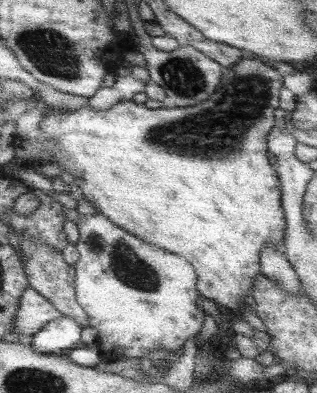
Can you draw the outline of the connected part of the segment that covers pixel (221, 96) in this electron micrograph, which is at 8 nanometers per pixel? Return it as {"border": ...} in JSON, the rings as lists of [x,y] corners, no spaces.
{"border":[[[241,59],[233,68],[222,70],[220,83],[215,92],[208,100],[189,106],[187,108],[157,108],[151,110],[145,105],[137,105],[133,101],[121,101],[109,109],[91,109],[89,106],[81,107],[75,112],[51,112],[49,111],[39,123],[41,132],[50,141],[55,142],[53,151],[43,150],[36,144],[31,144],[25,139],[16,136],[17,158],[20,162],[28,165],[41,165],[47,163],[58,164],[65,172],[73,175],[75,185],[83,191],[83,196],[97,212],[106,216],[113,224],[125,229],[125,232],[143,240],[145,243],[172,252],[187,262],[195,269],[197,277],[196,287],[201,298],[207,298],[217,305],[231,308],[231,310],[243,311],[246,306],[245,297],[252,294],[254,289],[254,277],[260,274],[260,254],[263,247],[271,245],[282,251],[286,222],[284,210],[281,204],[281,193],[279,190],[279,179],[275,166],[267,159],[268,148],[266,147],[266,136],[275,127],[273,111],[279,108],[279,92],[283,88],[282,76],[276,68],[265,66],[262,59]]]}

